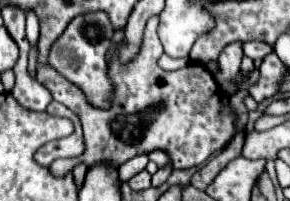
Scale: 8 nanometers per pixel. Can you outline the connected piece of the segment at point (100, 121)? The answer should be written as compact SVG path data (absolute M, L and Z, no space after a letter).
M152 18L146 24L140 60L136 60L128 72L124 72L124 68L120 68L116 62L110 62L108 66L108 74L116 84L116 100L112 102L110 110L92 108L72 82L50 66L38 66L36 80L50 90L52 100L78 114L86 140L86 152L74 162L56 160L48 166L54 176L64 176L78 164L84 164L88 170L96 164L120 168L132 156L150 154L154 150L166 152L174 170L186 170L202 166L216 150L222 150L230 142L230 138L236 134L236 114L230 102L222 102L222 90L210 70L192 60L190 66L182 70L166 72L156 64L160 54L162 48L156 36L156 18Z

